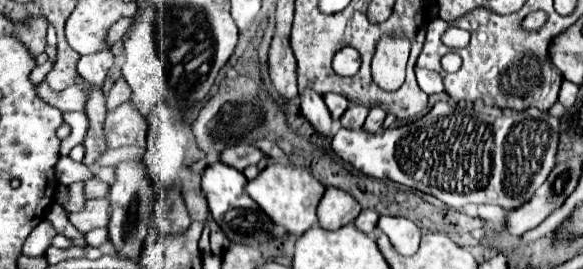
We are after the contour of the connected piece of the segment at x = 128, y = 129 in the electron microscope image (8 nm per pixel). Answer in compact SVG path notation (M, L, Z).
M123 103L117 109L109 111L103 127L105 127L107 147L135 145L147 137L149 129L145 117L129 103Z

